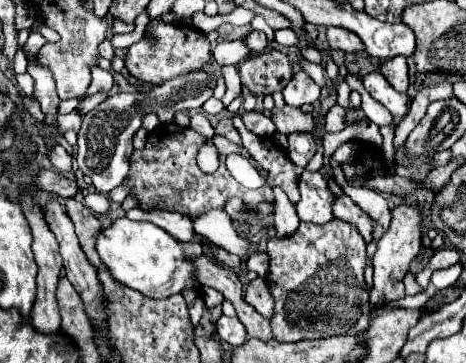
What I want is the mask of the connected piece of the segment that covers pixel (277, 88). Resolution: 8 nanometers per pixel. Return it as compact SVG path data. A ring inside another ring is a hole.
M279 50L249 56L239 64L241 86L255 96L283 92L293 78L293 62Z

